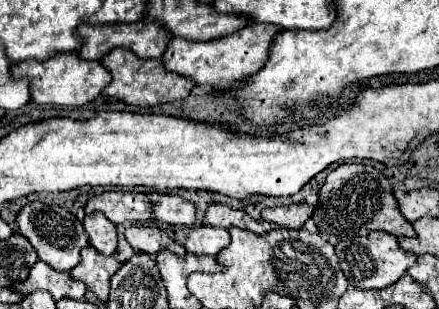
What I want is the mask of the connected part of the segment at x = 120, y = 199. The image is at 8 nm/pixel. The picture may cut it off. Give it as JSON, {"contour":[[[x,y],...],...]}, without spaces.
{"contour":[[[105,191],[87,201],[85,213],[103,213],[111,223],[135,223],[151,219],[151,203],[145,193],[137,191]]]}

